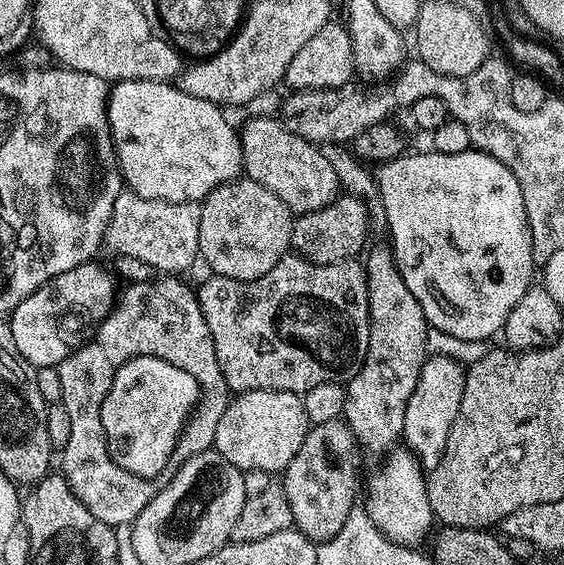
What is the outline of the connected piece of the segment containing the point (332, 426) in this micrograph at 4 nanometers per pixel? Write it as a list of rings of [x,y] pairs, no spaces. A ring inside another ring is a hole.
[[[345,419],[320,422],[307,431],[296,458],[284,469],[280,483],[288,494],[288,506],[292,506],[293,527],[309,540],[321,542],[340,534],[348,514],[356,506],[354,495],[359,495],[360,478],[354,465],[356,441]]]

